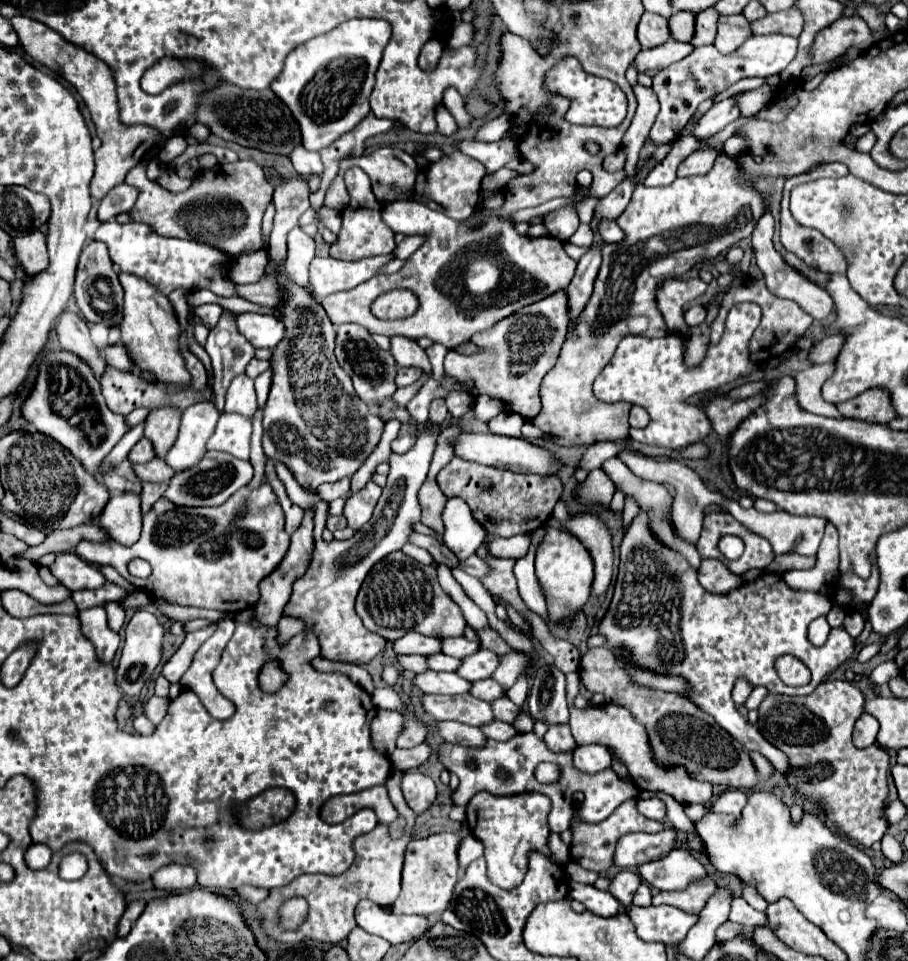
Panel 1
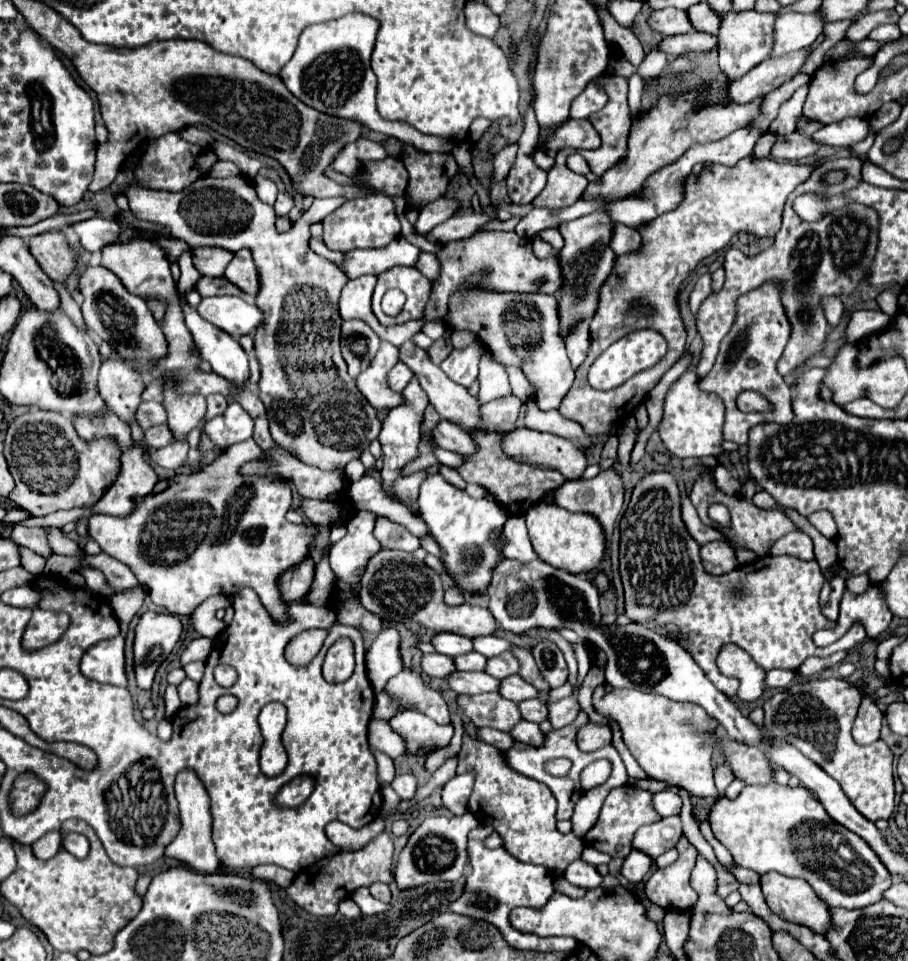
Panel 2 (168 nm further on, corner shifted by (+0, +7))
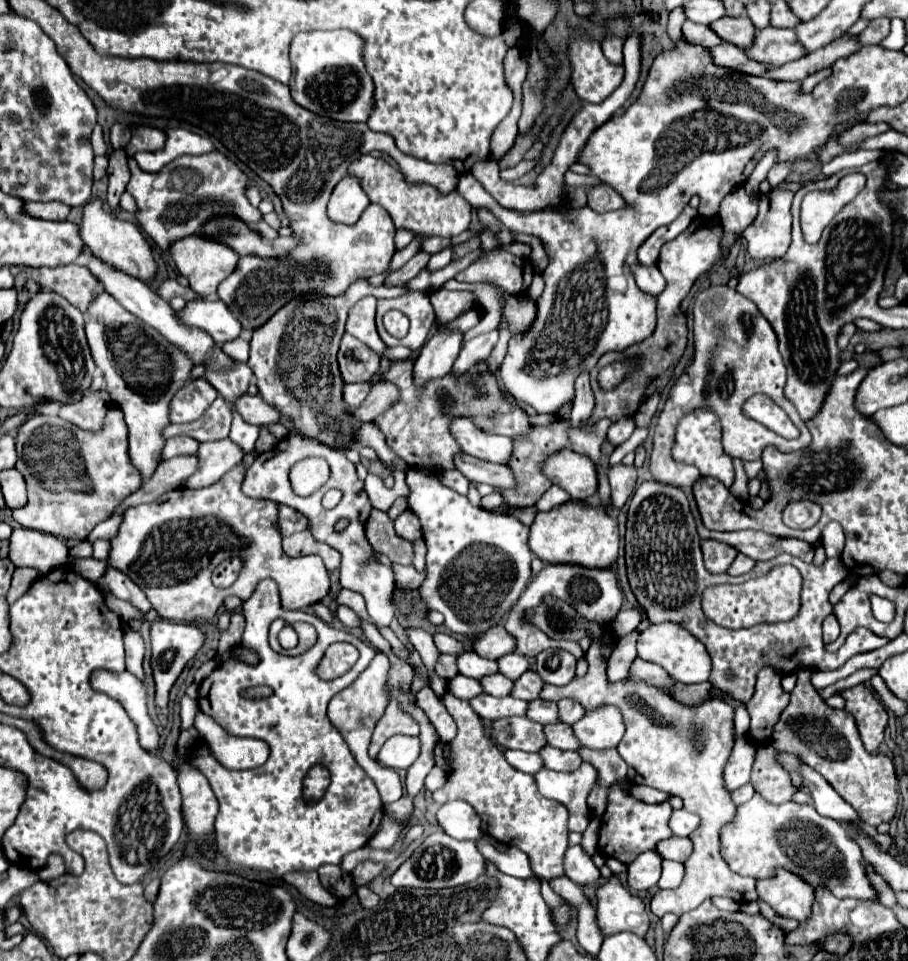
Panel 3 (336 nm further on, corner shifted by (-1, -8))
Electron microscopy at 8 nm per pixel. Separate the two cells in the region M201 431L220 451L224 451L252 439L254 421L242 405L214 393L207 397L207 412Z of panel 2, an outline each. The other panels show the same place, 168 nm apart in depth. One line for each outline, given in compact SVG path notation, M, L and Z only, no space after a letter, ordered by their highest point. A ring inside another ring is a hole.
M214 393L207 397L207 412L204 417L204 422L207 420L211 420L212 417L218 418L221 413L225 411L225 408L230 403L229 399L226 399L220 393Z
M230 402L218 418L212 417L201 425L201 431L220 451L244 440L252 439L254 421L238 403Z

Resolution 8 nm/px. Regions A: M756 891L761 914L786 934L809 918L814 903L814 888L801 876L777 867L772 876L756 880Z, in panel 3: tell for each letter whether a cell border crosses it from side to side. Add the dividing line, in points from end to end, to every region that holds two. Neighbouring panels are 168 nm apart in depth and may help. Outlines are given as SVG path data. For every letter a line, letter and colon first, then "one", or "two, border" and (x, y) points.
A: two, border (758, 900), (764, 900), (777, 913), (788, 915), (799, 924)

